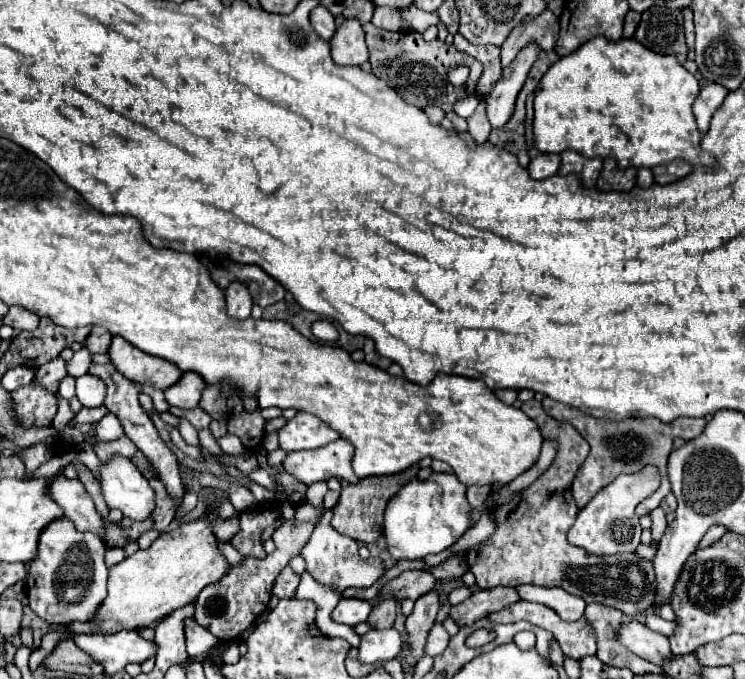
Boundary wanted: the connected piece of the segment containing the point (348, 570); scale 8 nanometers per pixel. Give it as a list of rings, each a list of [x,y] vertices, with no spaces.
[[[322,515],[320,523],[316,525],[312,537],[300,551],[300,557],[306,561],[306,571],[322,585],[332,587],[336,591],[344,591],[348,587],[370,587],[376,579],[380,579],[384,571],[384,563],[380,559],[360,559],[358,557],[358,543],[350,537],[336,533],[330,525],[330,515]]]

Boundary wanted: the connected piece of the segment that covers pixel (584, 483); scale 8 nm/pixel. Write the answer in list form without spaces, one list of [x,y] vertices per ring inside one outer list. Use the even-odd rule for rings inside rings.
[[[544,397],[542,401],[544,411],[554,417],[556,421],[564,421],[576,427],[576,431],[590,443],[590,455],[586,457],[584,465],[578,469],[578,475],[572,483],[572,495],[576,505],[582,509],[604,485],[608,485],[610,481],[614,481],[616,475],[620,473],[636,473],[640,471],[644,465],[654,465],[660,471],[662,477],[662,485],[656,493],[652,493],[650,497],[646,497],[638,507],[636,507],[636,515],[648,515],[652,509],[656,509],[660,505],[660,501],[672,491],[670,489],[670,481],[666,475],[666,461],[668,455],[672,451],[672,441],[676,437],[684,437],[686,441],[694,439],[696,435],[700,435],[706,427],[704,419],[688,419],[688,417],[678,417],[676,421],[664,425],[662,421],[656,419],[648,419],[648,417],[630,417],[624,421],[604,421],[604,419],[596,419],[596,417],[588,417],[584,413],[580,413],[578,409],[572,409],[564,403],[552,401],[550,397]]]

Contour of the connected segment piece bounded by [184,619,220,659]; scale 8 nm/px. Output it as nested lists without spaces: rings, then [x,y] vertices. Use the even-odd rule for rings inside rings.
[[[186,619],[186,647],[188,647],[188,655],[194,657],[202,657],[204,651],[210,651],[212,647],[216,647],[216,643],[220,643],[212,633],[208,633],[208,629],[196,625],[194,619]]]

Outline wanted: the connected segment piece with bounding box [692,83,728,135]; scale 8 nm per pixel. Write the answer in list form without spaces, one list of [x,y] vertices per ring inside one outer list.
[[[706,85],[700,89],[692,109],[694,109],[694,115],[696,115],[696,123],[698,123],[698,129],[700,133],[704,135],[710,127],[710,119],[714,115],[714,111],[722,105],[724,97],[728,95],[728,89],[724,89],[722,85]]]

